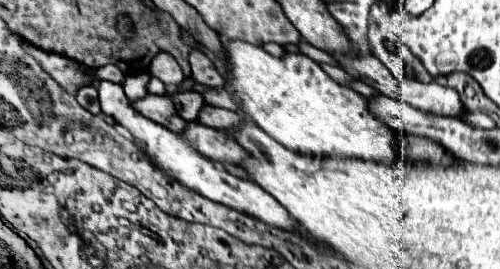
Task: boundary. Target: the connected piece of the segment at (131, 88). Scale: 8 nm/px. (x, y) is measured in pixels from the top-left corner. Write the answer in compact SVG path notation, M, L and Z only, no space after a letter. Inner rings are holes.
M134 74L134 76L128 76L126 78L126 84L124 84L124 92L130 100L138 100L138 98L144 98L146 96L146 84L148 84L150 76L148 74Z

